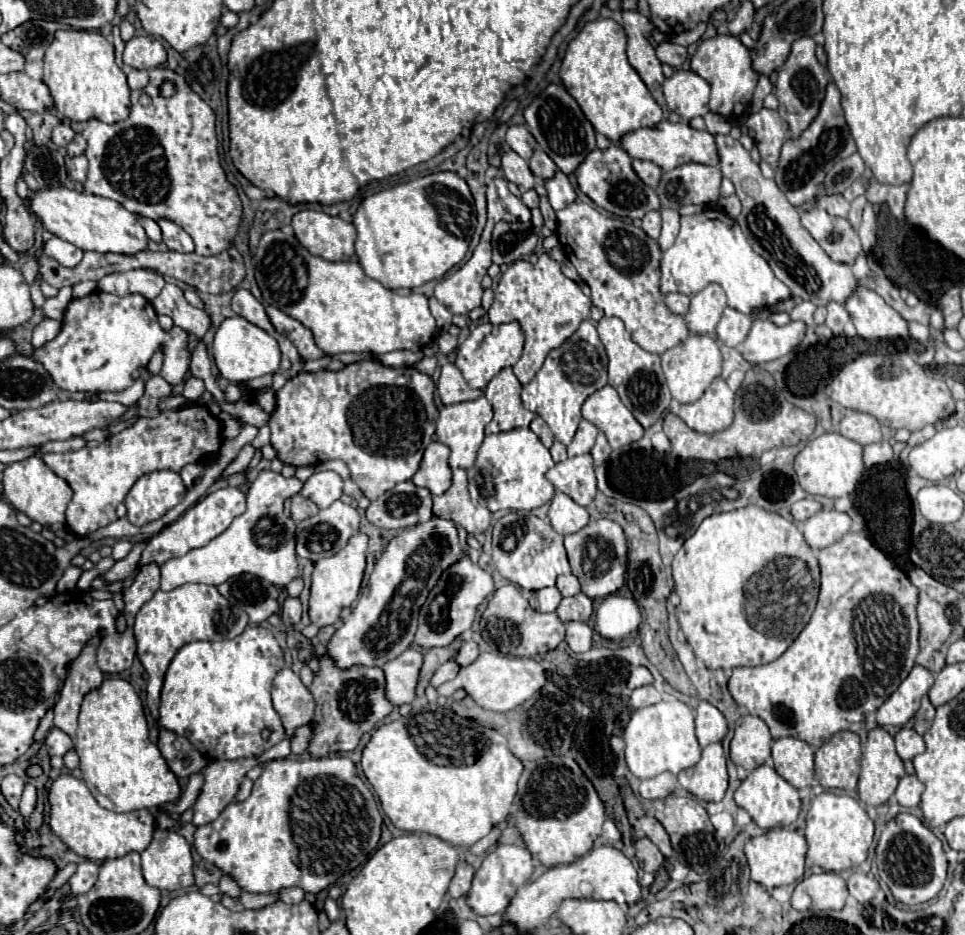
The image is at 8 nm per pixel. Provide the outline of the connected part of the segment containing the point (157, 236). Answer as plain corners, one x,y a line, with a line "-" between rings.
137,217
137,219
141,221
147,237
149,237
151,241
155,241
155,243
161,243
161,229
159,229
159,225
157,225
153,219
145,219
145,217

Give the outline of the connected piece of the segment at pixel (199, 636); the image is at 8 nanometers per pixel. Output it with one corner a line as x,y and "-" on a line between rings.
187,583
173,591
157,591
135,615
135,641
137,657
147,671
147,707
153,719
159,719
159,693
165,671
175,653
193,641
225,641
235,639
247,627
249,617
243,609
233,607
219,591
211,585

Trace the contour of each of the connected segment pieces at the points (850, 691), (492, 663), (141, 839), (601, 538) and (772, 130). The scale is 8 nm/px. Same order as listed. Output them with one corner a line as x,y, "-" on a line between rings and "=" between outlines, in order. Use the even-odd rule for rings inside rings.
849,533
845,535
839,543
821,549
819,551
819,567
820,567
820,591
819,599
817,599
817,607
811,615
811,621
807,623
807,627
799,633
799,637
789,645
789,649
775,659
773,663
767,665
741,665
733,669
733,675
729,677
729,693
731,697
737,701
739,707
745,707
749,715
757,715
761,717
767,727
771,729
773,739
781,739
781,737
795,737
801,741
807,741
813,749
821,747
825,741
829,741
835,733
845,731
845,729
853,729
855,725
863,723
865,719
865,707
867,707
867,697
875,697
875,711
897,691
897,685
901,685
901,681
909,675
909,669
913,669
915,665
915,657
919,653
919,623
917,623
917,589
911,585
911,581
907,579
907,575
903,571
899,571
881,549
877,549
865,535
855,535
=
493,593
487,595
485,601
477,607
477,613
475,613
475,619
471,623
471,629
467,629
465,633
459,635
463,640
461,645
467,639
471,639
471,641
477,643
477,647
479,647
477,661
473,661
467,667
461,667
461,671
457,673
457,677
453,681
447,681
445,685
441,685
437,689
437,693
445,695
445,697
451,697
457,689
465,689
467,695
477,705
481,705
483,709
503,713
503,711
511,711
511,709
523,705
531,695
537,695
541,691
541,687
544,687
545,683
547,683
547,677
545,677
543,667
537,661
533,661
533,659
523,659
523,657
513,657
513,655
502,653
490,653
490,646
483,640
481,635
480,617
483,617
483,613
485,613
487,603
491,601
491,597
493,597
=
63,773
53,781
49,789
49,827
73,853
91,861
105,861
123,857
129,851
145,851
153,837
155,819
147,809
131,813
115,813
103,809
81,779
=
599,519
585,525
585,529
565,537
565,551
573,575
581,581
581,591
591,599
605,599
617,593
625,583
627,571
627,543
623,529
611,519
=
761,109
759,113
745,115
741,121
735,121
737,127
745,126
755,131
755,145
759,149
761,159
767,161
771,167
779,161
779,151
790,138
789,125
777,111

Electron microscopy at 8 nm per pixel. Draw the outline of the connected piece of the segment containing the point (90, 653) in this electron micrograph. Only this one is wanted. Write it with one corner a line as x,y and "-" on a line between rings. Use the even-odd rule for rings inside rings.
99,631
93,639
87,641
87,645
81,649
79,657
71,663
69,667
69,675
65,679
65,685
61,689
61,695
59,695
59,701
55,703
55,727
69,733
71,737
75,737
75,729
77,729
77,713
79,713
79,707
81,707
81,701
83,697
91,691
91,689
97,689
101,683
103,683
103,673
101,669
97,667
97,645
103,637
103,631

